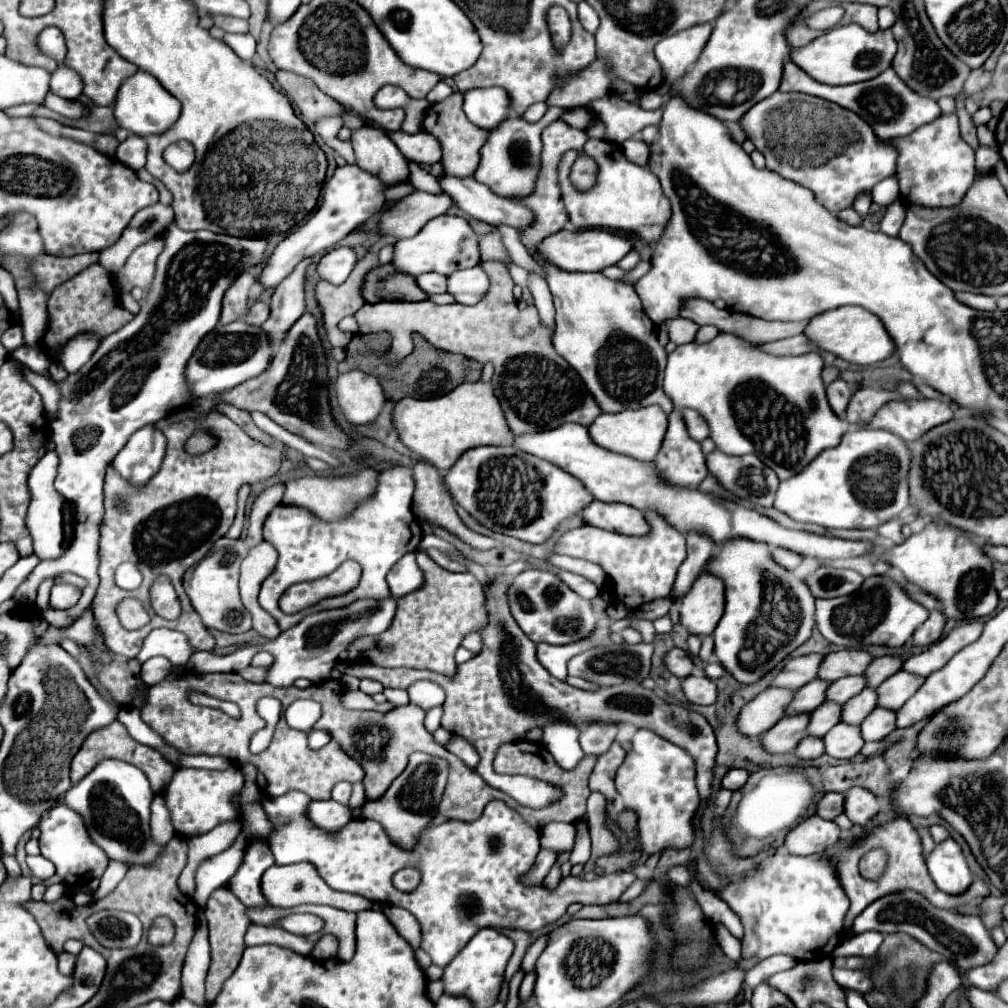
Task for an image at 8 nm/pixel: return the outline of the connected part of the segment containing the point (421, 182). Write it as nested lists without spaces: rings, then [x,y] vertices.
[[[408,161],[410,171],[410,184],[415,190],[425,191],[433,194],[444,193],[439,187],[438,180],[425,172],[421,166],[415,162]]]

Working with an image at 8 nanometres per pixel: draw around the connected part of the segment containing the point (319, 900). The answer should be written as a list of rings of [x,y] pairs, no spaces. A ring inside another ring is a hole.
[[[297,863],[297,865],[285,865],[285,867],[273,865],[269,871],[265,871],[265,877],[263,877],[261,885],[263,885],[261,889],[263,889],[265,899],[267,899],[271,905],[275,905],[274,907],[313,905],[313,913],[321,917],[324,922],[325,919],[327,919],[327,913],[343,913],[343,911],[345,911],[345,913],[359,913],[359,911],[371,909],[371,905],[373,905],[373,901],[369,901],[369,899],[365,899],[365,897],[361,897],[361,895],[353,895],[353,893],[343,893],[343,891],[331,889],[331,887],[319,877],[317,869],[315,869],[311,863]]]

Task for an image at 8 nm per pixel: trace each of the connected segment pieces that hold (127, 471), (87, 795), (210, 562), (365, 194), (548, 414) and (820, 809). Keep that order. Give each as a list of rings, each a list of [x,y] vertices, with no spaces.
[[[147,425],[133,433],[133,443],[127,443],[113,459],[115,469],[127,481],[145,485],[153,473],[161,467],[165,457],[165,437],[153,425]]]
[[[105,759],[85,779],[67,791],[65,803],[83,817],[89,837],[105,851],[111,861],[151,865],[163,853],[163,845],[151,841],[149,805],[153,797],[155,793],[141,769],[119,759]]]
[[[221,537],[215,543],[215,547],[223,547],[223,549],[213,549],[203,561],[199,561],[191,569],[189,581],[185,573],[183,589],[207,627],[217,627],[219,631],[225,631],[225,633],[245,633],[251,629],[251,615],[241,603],[237,581],[239,581],[241,561],[247,557],[247,545],[241,539]]]
[[[345,165],[345,167],[337,167],[333,177],[325,181],[323,185],[323,193],[321,193],[321,203],[315,209],[315,213],[303,223],[299,225],[295,231],[291,231],[271,253],[269,261],[263,267],[261,273],[261,285],[267,289],[277,287],[293,269],[295,265],[305,259],[305,257],[313,257],[325,249],[331,249],[337,241],[341,241],[343,237],[347,237],[351,231],[355,231],[357,227],[365,225],[375,213],[379,213],[383,209],[383,205],[387,203],[385,199],[385,189],[389,189],[391,185],[383,183],[377,175],[363,171],[359,165]]]
[[[381,237],[375,245],[369,247],[367,255],[357,263],[353,273],[343,285],[331,285],[329,281],[319,281],[317,285],[317,301],[323,307],[323,323],[333,347],[347,347],[353,333],[341,331],[337,325],[343,317],[355,315],[361,327],[361,333],[373,331],[389,331],[393,335],[393,347],[387,354],[387,364],[397,367],[399,361],[412,352],[411,331],[425,335],[425,339],[437,349],[449,353],[461,353],[479,363],[491,361],[495,365],[495,375],[491,379],[495,387],[495,395],[501,401],[505,417],[509,421],[509,429],[513,435],[541,433],[547,429],[555,429],[563,423],[579,423],[591,425],[603,411],[583,385],[579,373],[553,349],[553,331],[545,327],[535,311],[529,305],[523,315],[517,319],[519,309],[513,297],[513,279],[501,263],[480,262],[479,265],[489,273],[491,287],[489,293],[477,305],[435,305],[433,301],[381,301],[381,303],[365,303],[361,295],[361,287],[365,275],[379,265],[379,251],[385,245],[397,243],[397,237]]]
[[[827,793],[817,805],[817,815],[823,819],[835,819],[837,815],[843,813],[843,805],[845,805],[843,793]]]

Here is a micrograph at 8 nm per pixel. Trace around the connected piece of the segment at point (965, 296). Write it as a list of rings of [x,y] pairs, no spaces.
[[[957,291],[955,293],[957,301],[973,307],[973,309],[979,309],[979,311],[993,311],[997,309],[995,305],[995,297],[987,297],[987,295],[975,295],[975,293],[965,293],[965,291]]]

